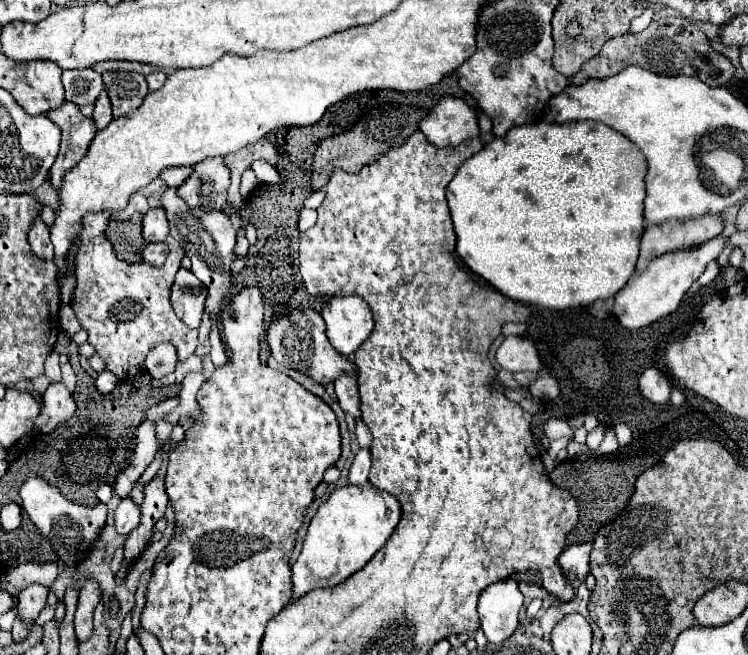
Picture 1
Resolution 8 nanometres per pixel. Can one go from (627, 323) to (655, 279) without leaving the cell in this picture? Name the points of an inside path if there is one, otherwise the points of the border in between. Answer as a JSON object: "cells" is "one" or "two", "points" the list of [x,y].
{"cells":"one","points":[[638,303]]}

